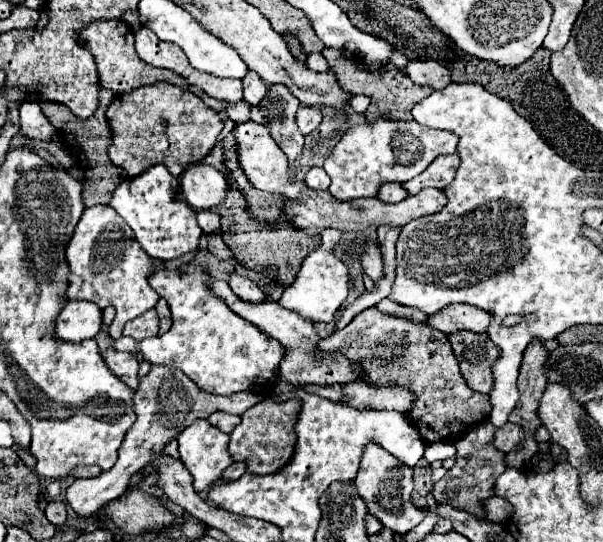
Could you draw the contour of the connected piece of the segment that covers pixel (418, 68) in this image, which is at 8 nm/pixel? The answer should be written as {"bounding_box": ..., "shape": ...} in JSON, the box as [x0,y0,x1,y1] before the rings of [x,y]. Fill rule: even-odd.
{"bounding_box":[407,60,451,90],"shape":[[[411,60],[407,66],[407,76],[415,84],[429,86],[433,90],[441,90],[451,84],[449,70],[435,60]]]}

